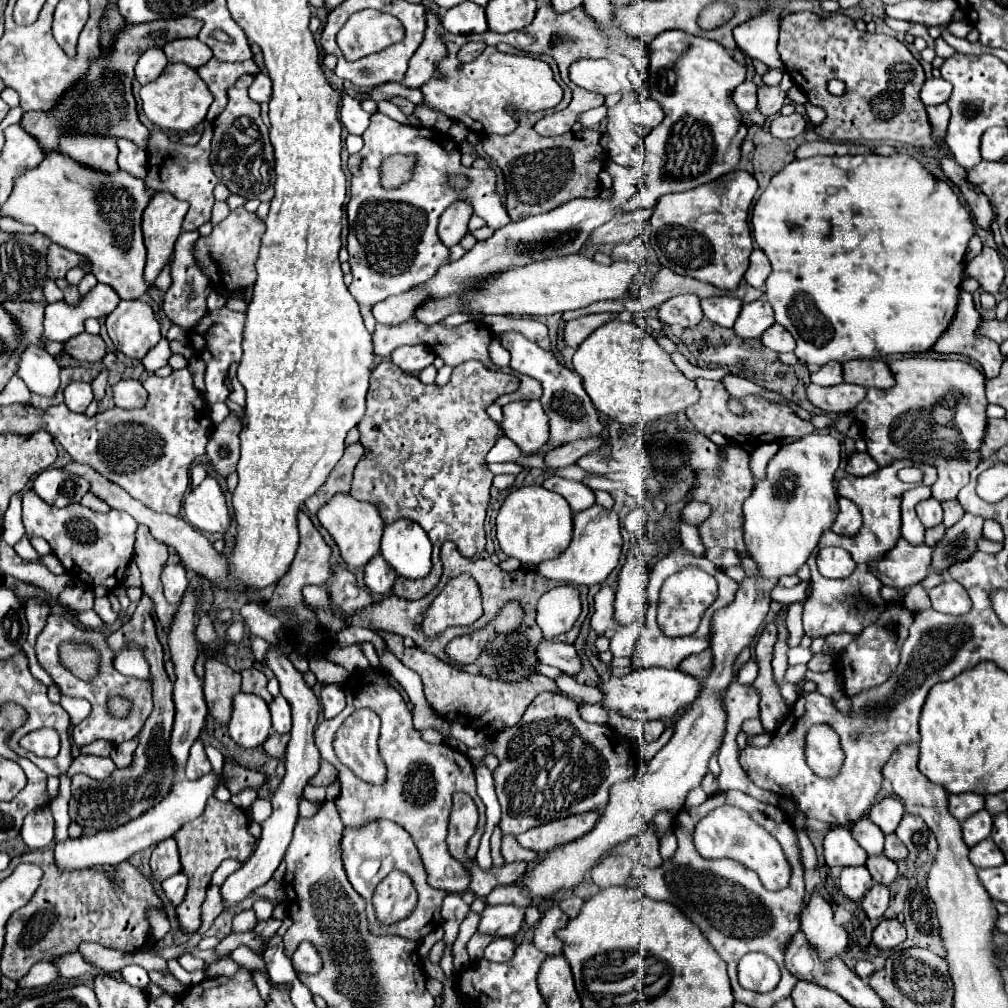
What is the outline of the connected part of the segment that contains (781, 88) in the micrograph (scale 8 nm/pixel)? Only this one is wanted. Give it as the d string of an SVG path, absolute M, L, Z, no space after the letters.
M784 73L784 79L778 87L760 87L758 89L758 111L764 117L772 117L780 111L784 99L786 99L786 91L792 87L792 79L788 77L788 73Z

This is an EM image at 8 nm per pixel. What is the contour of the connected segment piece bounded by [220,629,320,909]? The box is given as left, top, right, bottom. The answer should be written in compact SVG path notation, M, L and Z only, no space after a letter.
M280 629L276 643L270 643L270 649L266 653L264 665L276 675L276 679L280 681L280 693L286 697L286 701L292 707L292 731L290 731L290 743L286 747L286 775L284 775L280 787L276 789L276 793L272 797L274 813L264 823L260 823L262 837L258 839L256 851L220 887L224 909L232 909L238 903L242 903L246 897L252 895L252 891L256 887L264 885L274 875L276 867L280 865L280 861L282 861L282 857L284 857L284 853L288 849L288 843L292 841L292 831L294 831L296 817L298 817L298 799L300 799L304 787L308 785L308 779L314 777L314 773L318 771L318 763L320 763L320 753L318 753L318 749L314 745L314 727L316 727L318 715L320 715L320 701L314 695L314 691L306 685L302 673L292 665L288 655L280 651L282 643L290 643L290 633L286 629Z

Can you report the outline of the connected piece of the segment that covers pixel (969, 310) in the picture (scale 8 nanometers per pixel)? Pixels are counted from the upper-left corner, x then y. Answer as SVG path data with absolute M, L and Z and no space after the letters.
M960 291L958 309L948 325L948 329L933 346L933 350L940 353L958 353L976 359L986 379L994 379L1000 373L1004 357L1000 355L998 343L984 335L976 335L982 325L982 317L974 307L972 295L968 291Z

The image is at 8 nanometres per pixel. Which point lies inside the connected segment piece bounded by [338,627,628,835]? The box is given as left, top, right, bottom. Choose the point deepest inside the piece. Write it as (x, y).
(552, 764)

